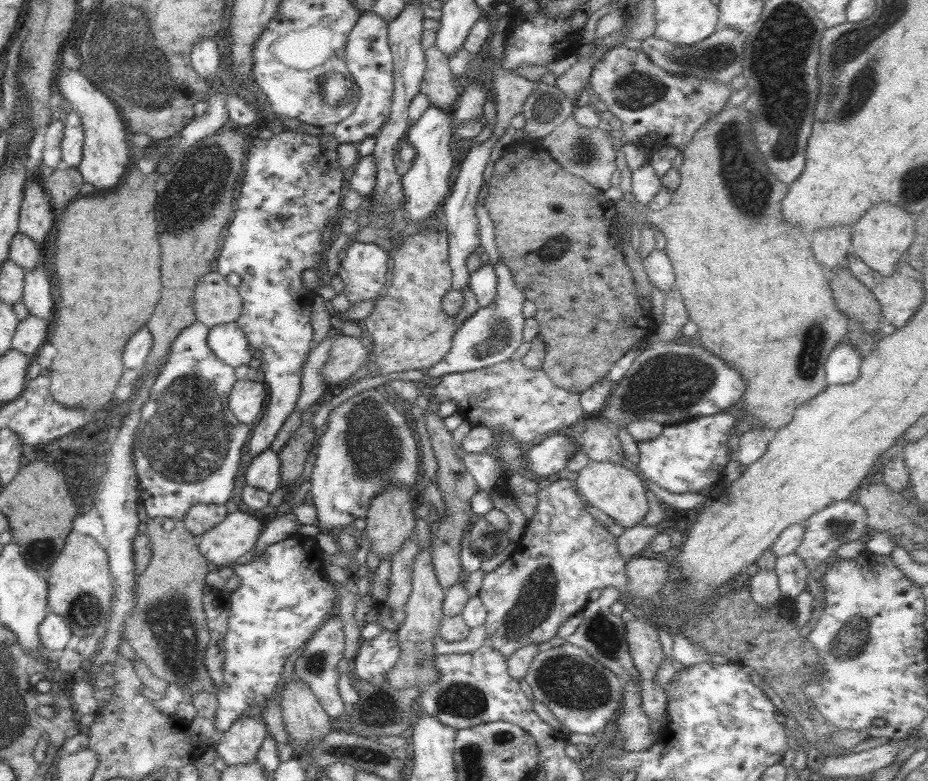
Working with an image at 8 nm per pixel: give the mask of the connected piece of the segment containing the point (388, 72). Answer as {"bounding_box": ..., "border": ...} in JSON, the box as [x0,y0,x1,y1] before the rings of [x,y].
{"bounding_box":[330,11,393,146],"border":[[[362,11],[358,22],[350,31],[345,44],[345,63],[359,88],[359,99],[353,114],[330,127],[338,146],[346,143],[360,144],[366,138],[376,137],[387,122],[393,97],[393,54],[388,42],[388,27],[379,14]]]}

